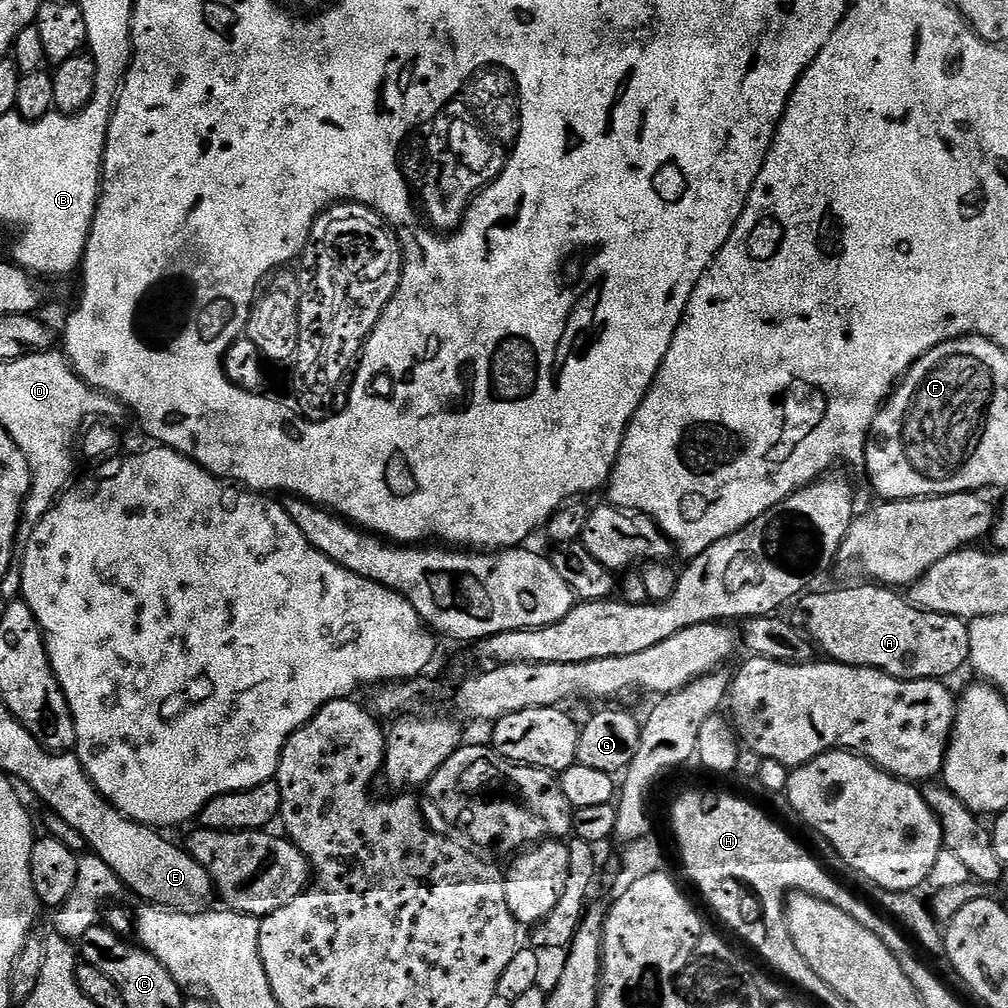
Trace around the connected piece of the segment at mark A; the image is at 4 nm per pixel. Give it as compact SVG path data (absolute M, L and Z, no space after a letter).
M860 582L857 588L836 588L833 592L816 592L817 590L809 590L799 597L791 605L790 623L793 624L799 632L803 632L817 649L820 648L825 652L829 661L837 664L845 664L846 666L854 666L855 668L873 668L879 672L890 674L899 680L938 680L943 681L944 676L952 676L960 667L969 663L968 655L970 654L970 634L968 633L968 624L958 619L956 616L947 616L946 614L938 614L937 612L927 612L921 608L917 608L915 604L909 602L903 595L900 596L899 591L893 590L888 586L881 586L875 582Z

